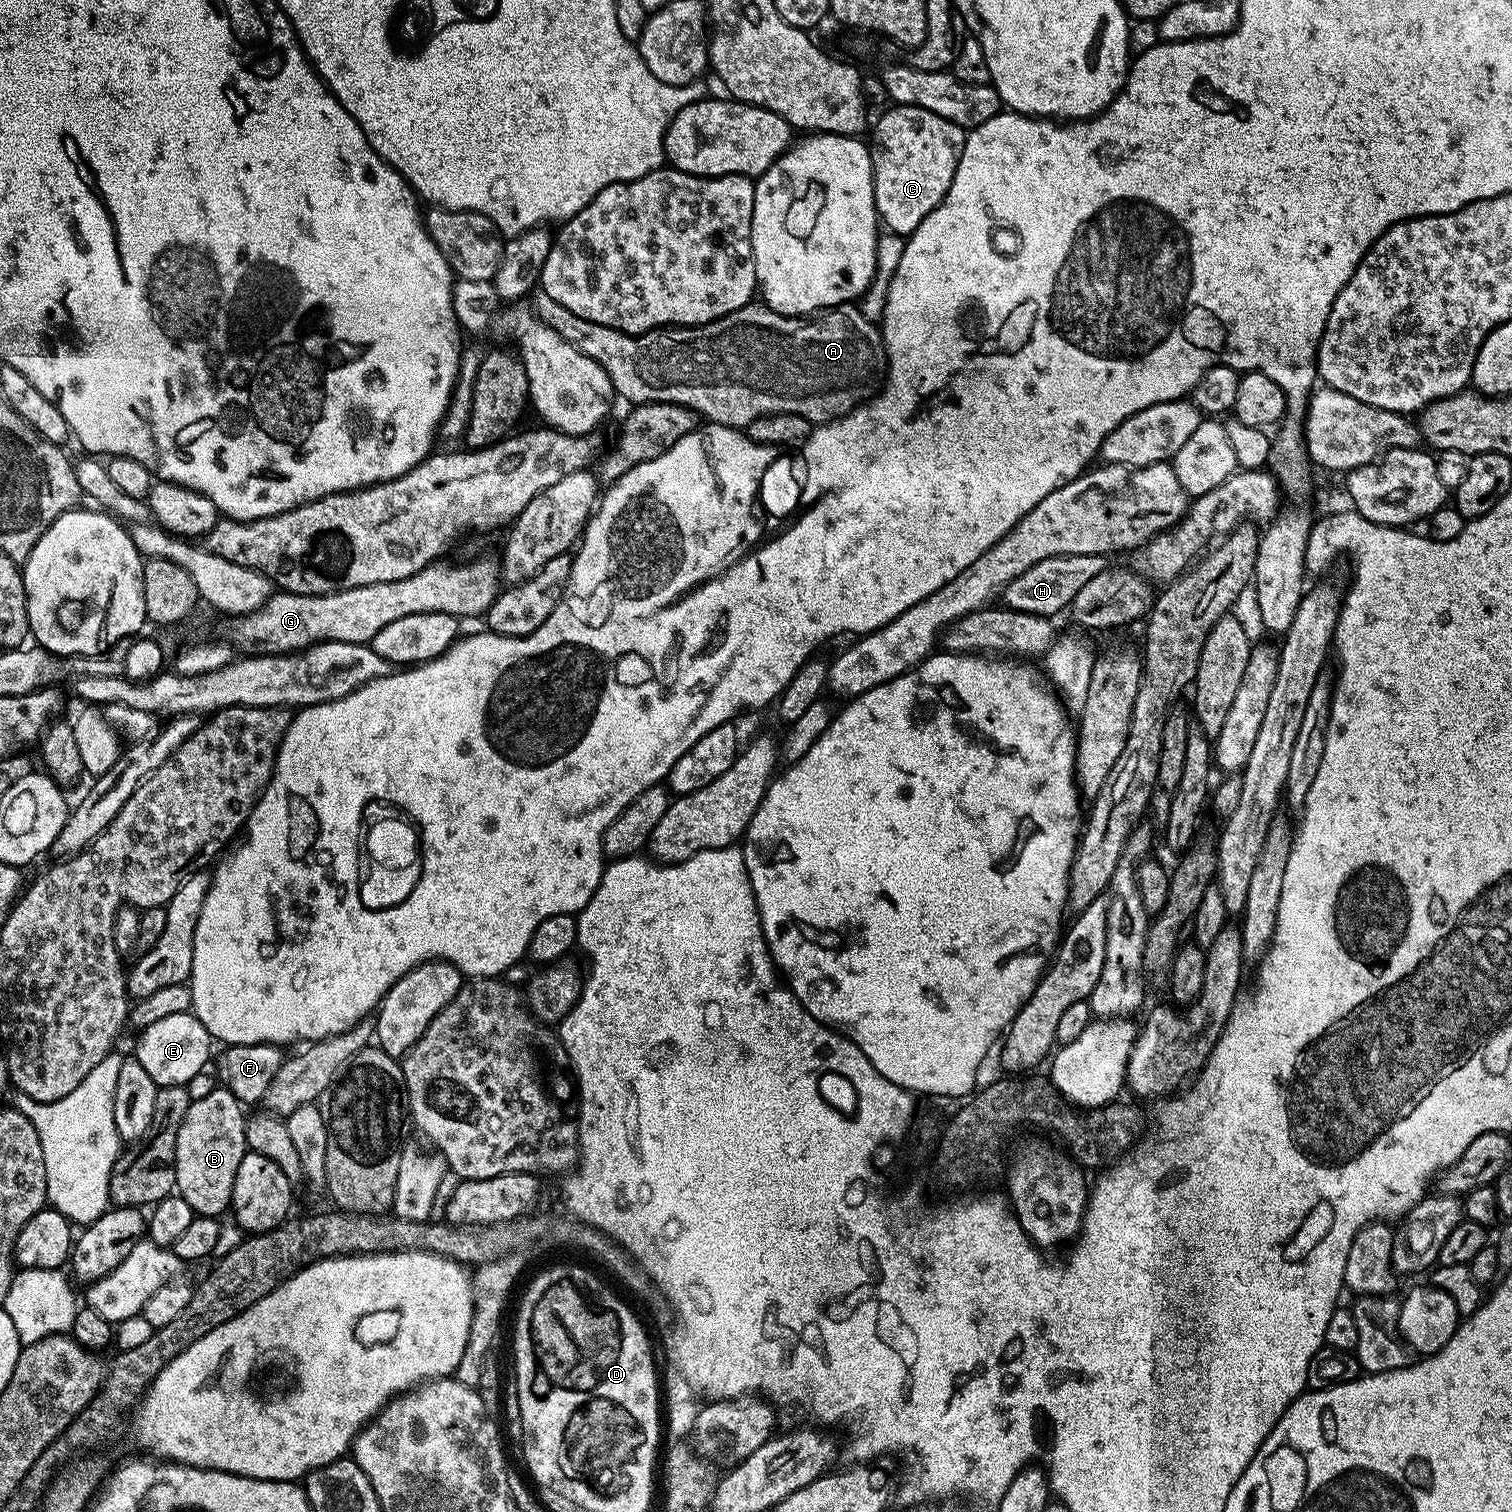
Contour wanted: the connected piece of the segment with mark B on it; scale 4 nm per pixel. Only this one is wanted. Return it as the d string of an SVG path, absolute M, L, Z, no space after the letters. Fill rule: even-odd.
M215 1086L209 1090L205 1096L200 1096L191 1101L186 1110L186 1118L182 1118L182 1126L178 1130L178 1142L176 1143L176 1187L175 1191L182 1198L186 1198L188 1208L197 1216L215 1216L217 1218L223 1217L223 1212L229 1211L232 1203L232 1191L234 1190L234 1174L238 1174L238 1166L242 1162L244 1153L249 1151L248 1143L246 1142L246 1134L244 1133L244 1125L246 1123L246 1108L240 1103L240 1099L234 1095L229 1088L223 1086Z

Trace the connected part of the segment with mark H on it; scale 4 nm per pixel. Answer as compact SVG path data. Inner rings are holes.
M1074 554L1073 556L1059 556L1058 558L1046 558L1043 562L1036 562L1026 570L1026 574L1018 574L1014 582L1010 582L1002 593L1002 600L1007 607L1015 612L1025 612L1035 616L1047 616L1056 618L1060 611L1071 605L1074 594L1090 582L1099 572L1106 567L1105 557L1094 554Z

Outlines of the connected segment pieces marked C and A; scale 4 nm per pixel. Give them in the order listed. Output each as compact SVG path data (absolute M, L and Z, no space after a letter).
M909 104L889 107L879 115L881 115L880 121L872 132L872 140L870 139L876 214L879 223L889 233L907 238L914 230L918 230L922 218L926 218L930 210L940 205L946 190L950 190L950 182L954 182L956 157L959 148L964 144L966 132L954 122L946 122L946 118L938 118L938 114L930 114L930 110L922 110L918 106Z
M539 290L531 293L530 307L543 324L550 326L550 330L558 330L558 334L562 334L562 338L566 338L566 342L570 342L570 346L582 350L582 354L586 354L586 358L594 358L594 362L598 362L602 366L602 370L606 370L612 383L612 391L619 399L621 396L622 399L629 400L629 405L632 406L646 403L677 403L678 406L688 407L690 411L696 412L696 415L707 423L721 424L727 428L745 430L755 419L770 415L800 415L802 418L808 419L813 426L828 424L831 420L838 420L847 412L852 412L858 404L864 403L865 400L871 400L879 393L884 378L888 374L888 355L884 349L884 338L880 335L880 329L875 323L867 321L863 317L855 303L826 308L812 313L811 316L783 316L763 302L753 302L722 318L712 320L708 324L655 328L649 332L643 332L640 336L632 336L629 332L619 332L610 326L602 326L598 322L586 322L586 318L578 318L578 314L570 314L570 310L566 310L566 306L558 306L558 302L554 302L554 298L550 298Z

